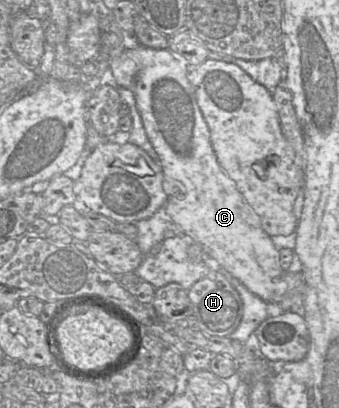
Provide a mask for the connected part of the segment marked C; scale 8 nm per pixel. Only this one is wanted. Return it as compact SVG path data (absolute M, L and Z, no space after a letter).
M137 39L132 40L126 55L134 59L139 68L132 91L146 135L160 160L168 217L194 243L203 247L217 268L239 280L265 302L279 302L286 283L278 251L262 229L259 216L218 163L208 125L187 78L189 66L168 48L145 47Z

